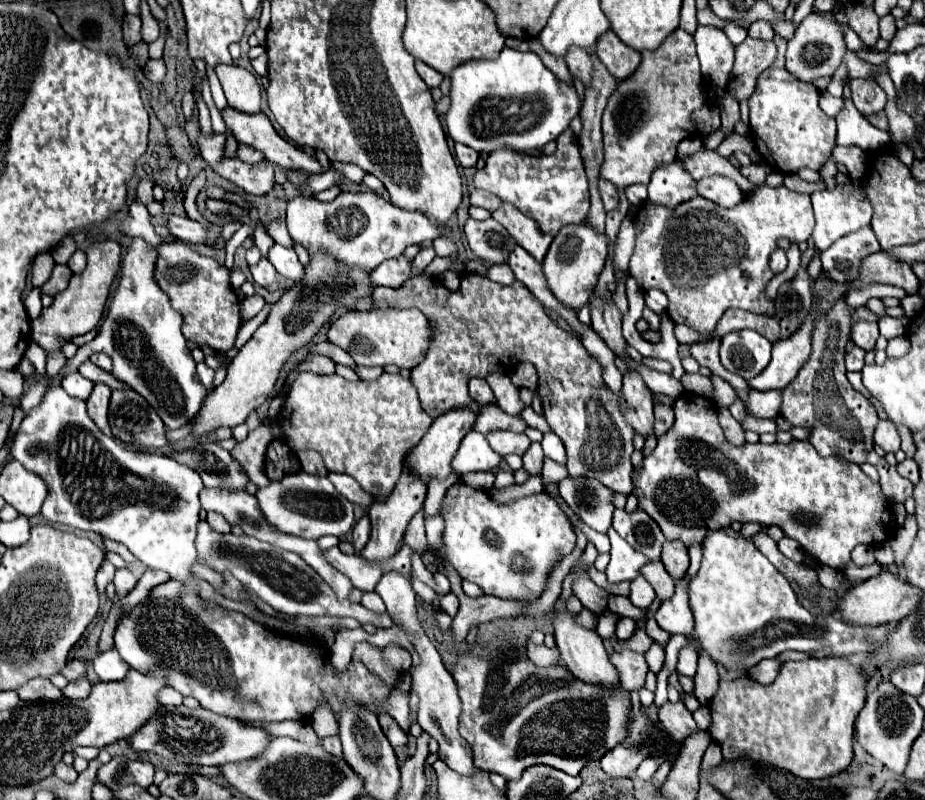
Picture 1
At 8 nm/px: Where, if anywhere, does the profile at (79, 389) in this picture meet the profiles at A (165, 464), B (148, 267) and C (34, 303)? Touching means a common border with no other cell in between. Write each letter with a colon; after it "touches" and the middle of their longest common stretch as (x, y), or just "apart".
A: touches (71, 396)
B: touches (69, 373)
C: apart

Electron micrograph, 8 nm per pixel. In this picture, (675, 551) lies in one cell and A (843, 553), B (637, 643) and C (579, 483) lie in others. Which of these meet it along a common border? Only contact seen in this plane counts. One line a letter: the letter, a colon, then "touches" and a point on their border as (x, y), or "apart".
A: touches (678, 541)
B: apart
C: apart

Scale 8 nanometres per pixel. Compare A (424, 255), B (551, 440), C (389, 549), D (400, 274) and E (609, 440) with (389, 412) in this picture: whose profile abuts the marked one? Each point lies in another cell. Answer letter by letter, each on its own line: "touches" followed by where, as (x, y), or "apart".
A: apart
B: apart
C: touches (394, 486)
D: apart
E: touches (419, 398)

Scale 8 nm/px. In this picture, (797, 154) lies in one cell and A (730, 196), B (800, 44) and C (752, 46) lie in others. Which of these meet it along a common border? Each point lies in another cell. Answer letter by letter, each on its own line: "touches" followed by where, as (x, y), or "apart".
A: apart
B: touches (798, 79)
C: touches (757, 79)

